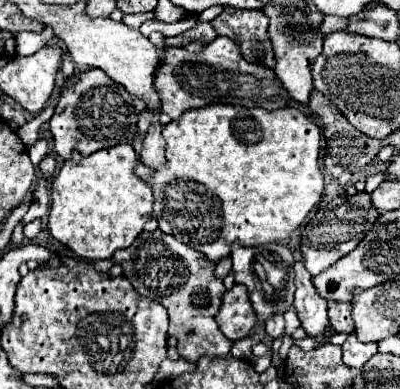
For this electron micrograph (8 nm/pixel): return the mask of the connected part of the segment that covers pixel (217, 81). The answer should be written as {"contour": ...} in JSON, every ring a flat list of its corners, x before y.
{"contour":[[153,32,149,40,161,52,161,62,155,70,153,86,161,100,161,112,169,114,173,120,177,120,187,108,201,108,217,102,239,104,247,108,259,106,265,110,287,106,289,94,275,76,275,72,245,62,231,38,217,36,213,42,205,44,199,52,189,52,183,46,167,46,165,36,161,32]]}

